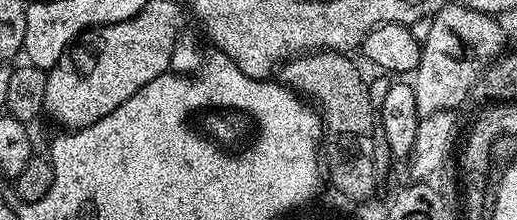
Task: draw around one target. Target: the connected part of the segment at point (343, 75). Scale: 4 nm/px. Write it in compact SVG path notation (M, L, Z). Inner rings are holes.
M316 50L301 54L283 63L278 81L295 91L322 115L329 117L326 129L341 136L363 129L369 132L377 124L377 102L371 99L371 90L363 74L350 62L346 53L337 50Z

